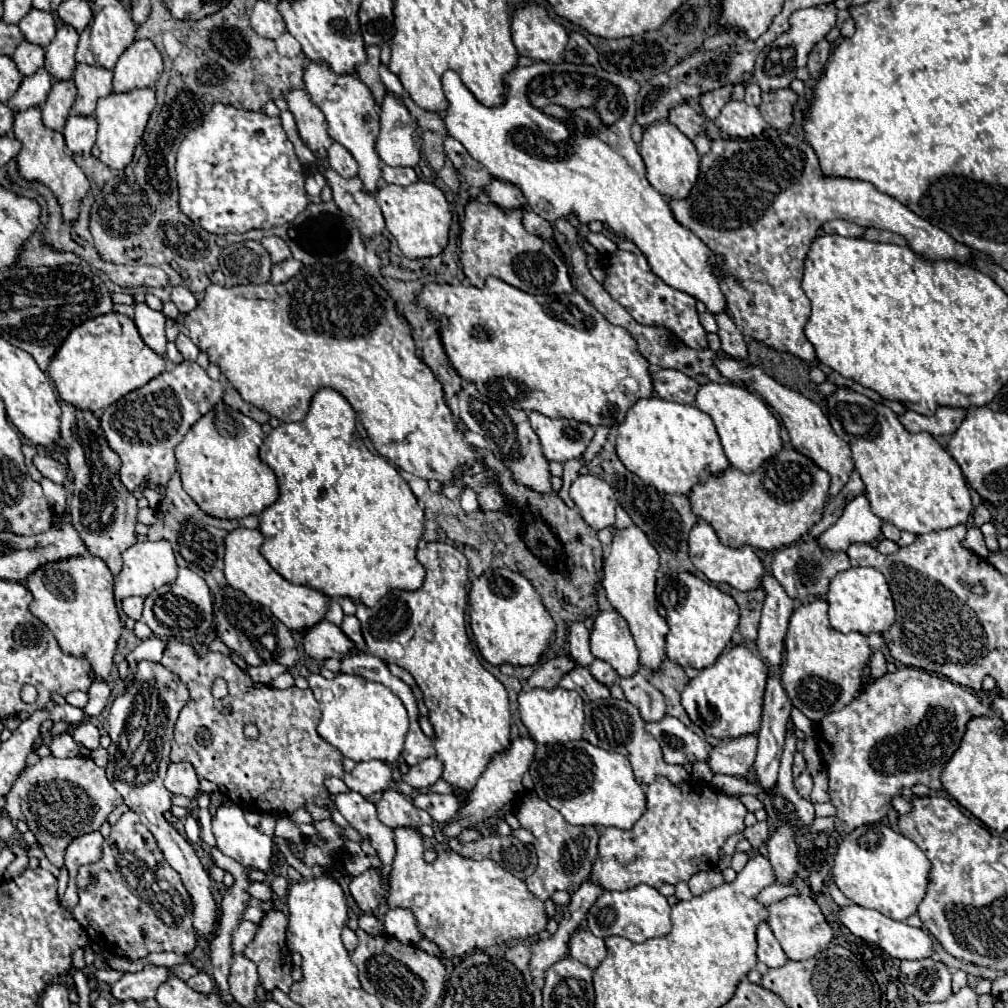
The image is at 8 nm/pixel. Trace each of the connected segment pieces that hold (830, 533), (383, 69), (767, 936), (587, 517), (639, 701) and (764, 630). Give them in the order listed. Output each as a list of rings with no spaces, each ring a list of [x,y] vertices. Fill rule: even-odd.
[[[861,494],[845,506],[841,518],[817,538],[817,544],[829,552],[847,550],[851,546],[851,542],[869,544],[881,536],[883,524],[885,524],[885,520],[881,520],[879,516],[875,516],[871,512],[867,496]]]
[[[385,64],[379,66],[379,72],[381,72],[381,80],[383,80],[385,88],[387,88],[389,92],[395,92],[395,96],[401,96],[401,94],[403,94],[403,86],[401,86],[399,78],[397,78]]]
[[[763,922],[763,924],[759,924],[759,928],[757,928],[757,944],[759,944],[759,948],[757,948],[757,958],[763,962],[763,964],[767,964],[769,968],[779,968],[779,966],[783,966],[789,958],[785,956],[785,952],[783,952],[783,948],[781,948],[781,944],[777,942],[777,938],[773,936],[773,932],[771,932],[771,928]]]
[[[583,474],[571,484],[569,496],[577,504],[583,520],[593,530],[611,528],[615,524],[617,496],[605,480],[591,474]]]
[[[641,672],[631,678],[619,678],[619,684],[625,692],[625,698],[639,708],[643,720],[661,720],[665,716],[663,694],[653,688]]]
[[[765,572],[761,586],[765,590],[765,602],[759,624],[757,648],[761,658],[777,668],[783,662],[783,638],[787,632],[789,618],[795,610],[795,600],[787,596],[783,586],[769,572]]]

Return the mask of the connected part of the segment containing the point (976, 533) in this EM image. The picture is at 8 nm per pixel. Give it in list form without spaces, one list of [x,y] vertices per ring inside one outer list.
[[[969,526],[969,528],[967,528],[967,536],[965,536],[965,548],[973,550],[973,552],[975,552],[977,556],[981,556],[981,558],[987,558],[989,550],[987,550],[985,540],[983,540],[983,534],[981,534],[981,530],[979,530],[977,526]]]

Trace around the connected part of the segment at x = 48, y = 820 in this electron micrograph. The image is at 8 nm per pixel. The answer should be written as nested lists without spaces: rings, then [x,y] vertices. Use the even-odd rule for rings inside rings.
[[[87,756],[75,758],[41,758],[33,770],[23,770],[23,778],[13,784],[13,798],[7,798],[9,818],[23,820],[35,834],[51,864],[63,866],[65,848],[71,840],[95,832],[107,820],[115,806],[123,804],[121,794],[111,786],[103,768]]]

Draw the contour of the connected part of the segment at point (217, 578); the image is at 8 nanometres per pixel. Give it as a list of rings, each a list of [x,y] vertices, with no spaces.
[[[175,472],[167,484],[167,492],[159,504],[157,514],[161,516],[161,522],[155,522],[149,528],[147,538],[149,540],[169,540],[177,558],[177,564],[183,568],[191,568],[197,572],[209,586],[213,594],[217,594],[221,588],[227,586],[227,580],[223,576],[223,552],[225,552],[225,538],[229,532],[241,526],[237,520],[219,520],[209,514],[205,514],[191,496],[181,488],[181,478]]]

